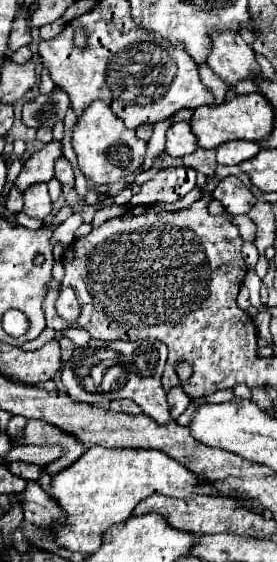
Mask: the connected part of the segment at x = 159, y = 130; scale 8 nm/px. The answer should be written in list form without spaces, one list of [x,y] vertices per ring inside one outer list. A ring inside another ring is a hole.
[[[171,118],[160,121],[153,125],[153,134],[147,145],[147,155],[145,156],[144,165],[150,167],[154,158],[165,149],[166,132],[173,124]]]

